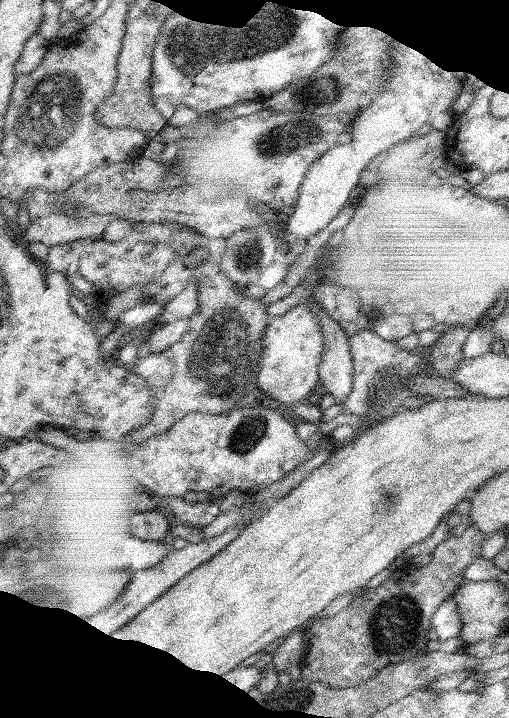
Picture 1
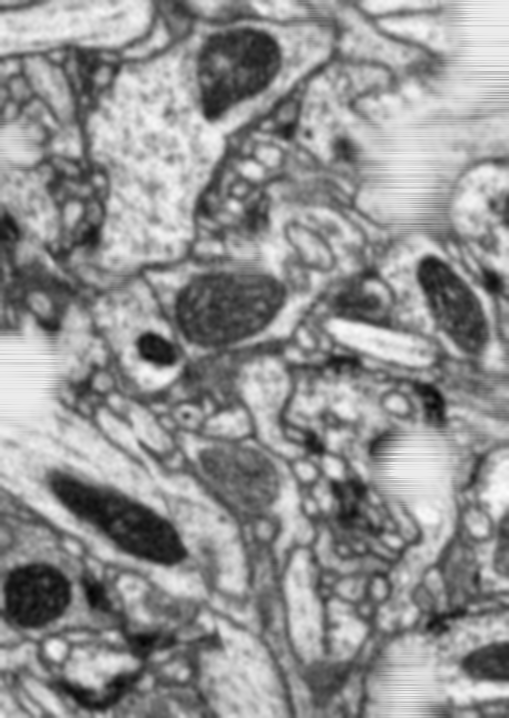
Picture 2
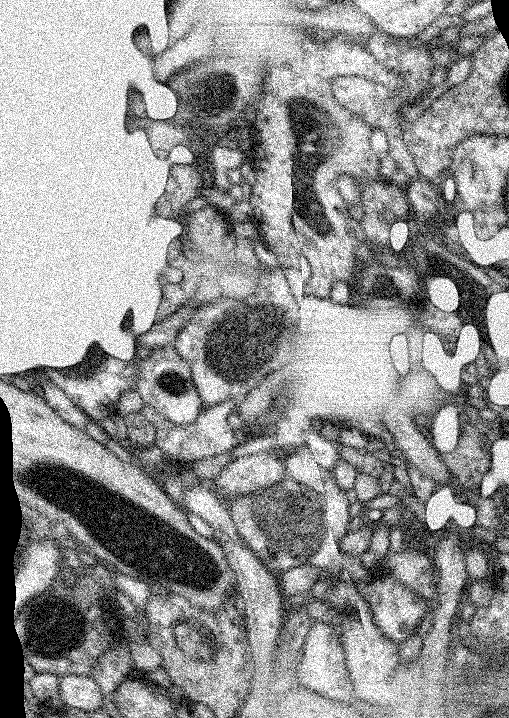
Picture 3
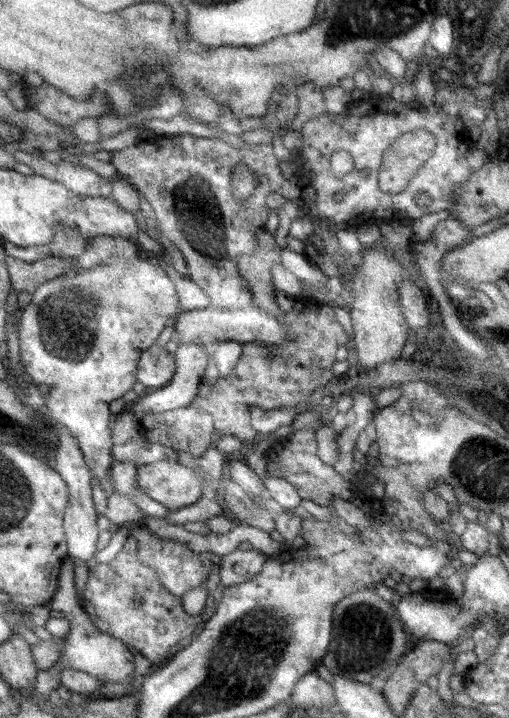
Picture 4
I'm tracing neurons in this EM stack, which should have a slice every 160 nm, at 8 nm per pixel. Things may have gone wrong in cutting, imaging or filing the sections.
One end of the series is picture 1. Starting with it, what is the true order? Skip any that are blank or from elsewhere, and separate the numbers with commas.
1, 2, 3, 4

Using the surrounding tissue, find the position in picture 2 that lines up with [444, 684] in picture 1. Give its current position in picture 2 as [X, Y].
[3, 657]

